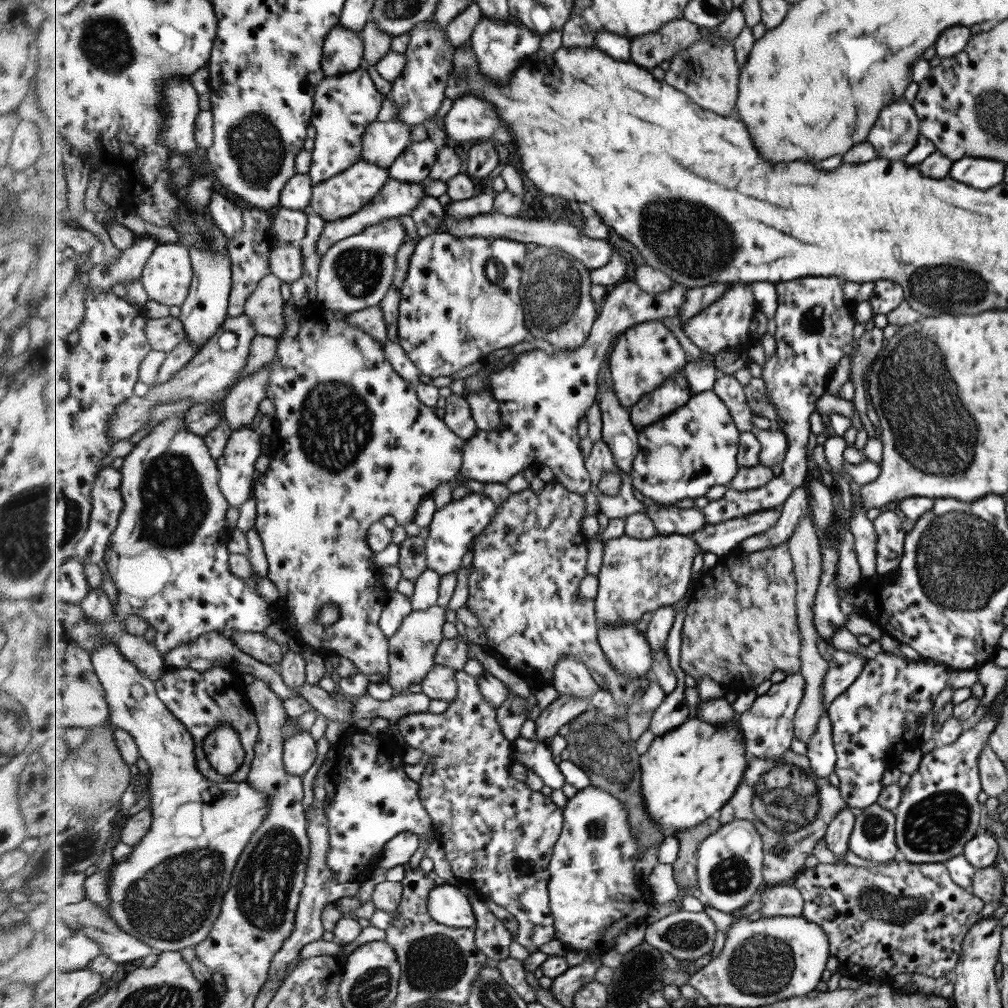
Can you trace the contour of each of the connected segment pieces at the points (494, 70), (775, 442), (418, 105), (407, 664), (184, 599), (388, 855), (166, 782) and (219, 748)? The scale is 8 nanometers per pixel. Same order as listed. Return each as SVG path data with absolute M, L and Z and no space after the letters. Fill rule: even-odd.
M484 16L475 27L470 43L479 62L479 68L489 80L489 84L499 84L499 82L511 82L509 78L513 78L513 74L519 70L521 64L525 64L525 60L539 53L542 38L523 24L515 25L512 20L511 23L502 23Z
M751 422L751 430L757 440L761 442L761 454L759 463L763 466L775 466L785 460L788 451L788 440L786 434L782 432L780 426L775 424L770 430L757 428Z
M434 16L430 18L429 23L420 22L414 26L410 33L411 43L406 53L405 71L399 78L391 82L392 88L387 95L390 95L397 108L397 113L392 120L403 121L415 128L417 124L433 120L437 110L443 106L445 90L447 90L449 78L455 68L457 48L451 45L446 28L442 28L434 20Z
M436 604L427 610L414 610L401 625L395 636L390 640L390 685L396 694L409 692L411 684L422 684L424 678L434 670L435 654L440 650L440 644L446 639L443 634L447 624L445 606Z
M175 416L169 417L157 424L151 432L143 437L133 449L133 452L124 458L123 465L120 469L122 472L121 492L124 494L125 508L121 514L120 522L108 547L106 559L103 563L107 564L107 571L113 578L114 584L119 592L119 603L115 605L115 618L123 623L127 618L132 616L143 617L151 627L156 631L154 636L154 644L161 652L161 656L169 654L170 650L177 648L179 645L194 641L202 634L223 630L229 633L232 630L241 632L263 632L265 628L271 626L271 616L269 609L271 604L267 604L259 594L257 594L257 580L259 577L256 573L251 577L250 581L239 578L231 571L231 554L227 550L229 544L229 532L227 529L227 512L229 512L229 501L225 494L221 492L220 487L220 467L216 458L210 453L210 448L207 446L203 436L193 434L182 423L182 418Z
M405 830L404 833L392 838L385 845L383 854L379 859L379 865L384 869L388 869L399 866L399 864L402 866L407 864L419 848L419 837L418 834Z
M102 632L98 635L100 644L90 654L112 710L112 722L104 728L125 729L136 740L141 756L149 766L150 808L153 811L149 832L126 859L116 861L112 870L108 886L110 914L127 934L147 943L158 954L180 951L208 940L220 917L224 896L231 888L238 858L267 818L271 803L266 794L255 790L248 781L218 783L201 773L195 765L194 738L185 723L158 697L156 681L125 660L115 642L106 642Z
M229 723L216 726L204 740L209 762L221 774L233 774L245 762L246 750L240 734Z

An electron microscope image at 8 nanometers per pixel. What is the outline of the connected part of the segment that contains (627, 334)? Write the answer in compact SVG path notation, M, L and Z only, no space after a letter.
M650 321L626 330L611 352L609 361L613 389L621 404L634 406L646 394L660 387L670 376L680 373L686 367L687 354L675 334L661 321Z

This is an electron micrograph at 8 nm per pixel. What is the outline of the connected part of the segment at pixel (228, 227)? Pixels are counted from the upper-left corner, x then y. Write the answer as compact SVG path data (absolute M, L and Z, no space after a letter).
M215 190L212 194L210 211L215 222L221 227L229 239L232 239L244 225L243 205L235 198L220 194Z

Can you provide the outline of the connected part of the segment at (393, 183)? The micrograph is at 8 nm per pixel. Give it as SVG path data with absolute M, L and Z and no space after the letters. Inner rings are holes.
M396 179L389 180L389 184L385 184L385 188L374 198L373 202L363 206L355 214L336 221L326 221L323 234L318 242L318 251L323 256L336 242L350 236L360 235L369 226L379 224L387 219L411 214L411 209L425 198L426 191L427 181L411 185Z

